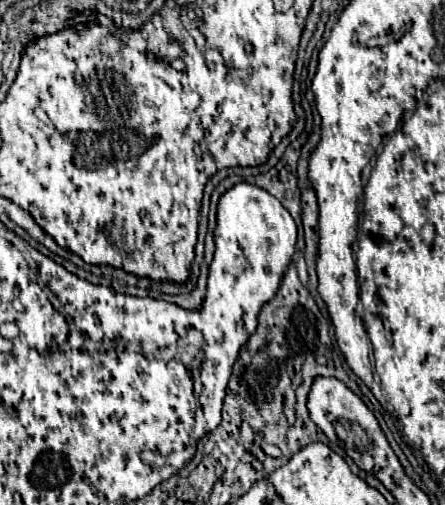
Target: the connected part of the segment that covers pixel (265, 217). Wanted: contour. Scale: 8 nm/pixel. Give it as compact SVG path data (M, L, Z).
M239 182L219 198L217 228L213 232L213 238L215 254L209 268L207 292L201 308L181 312L181 308L175 306L175 310L179 312L175 312L177 316L173 316L179 320L179 330L193 328L203 334L203 354L199 358L203 384L199 396L200 405L201 398L217 398L219 392L226 395L231 368L239 354L239 348L255 332L259 310L275 296L283 272L291 262L297 242L297 226L291 214L275 196L255 184Z

